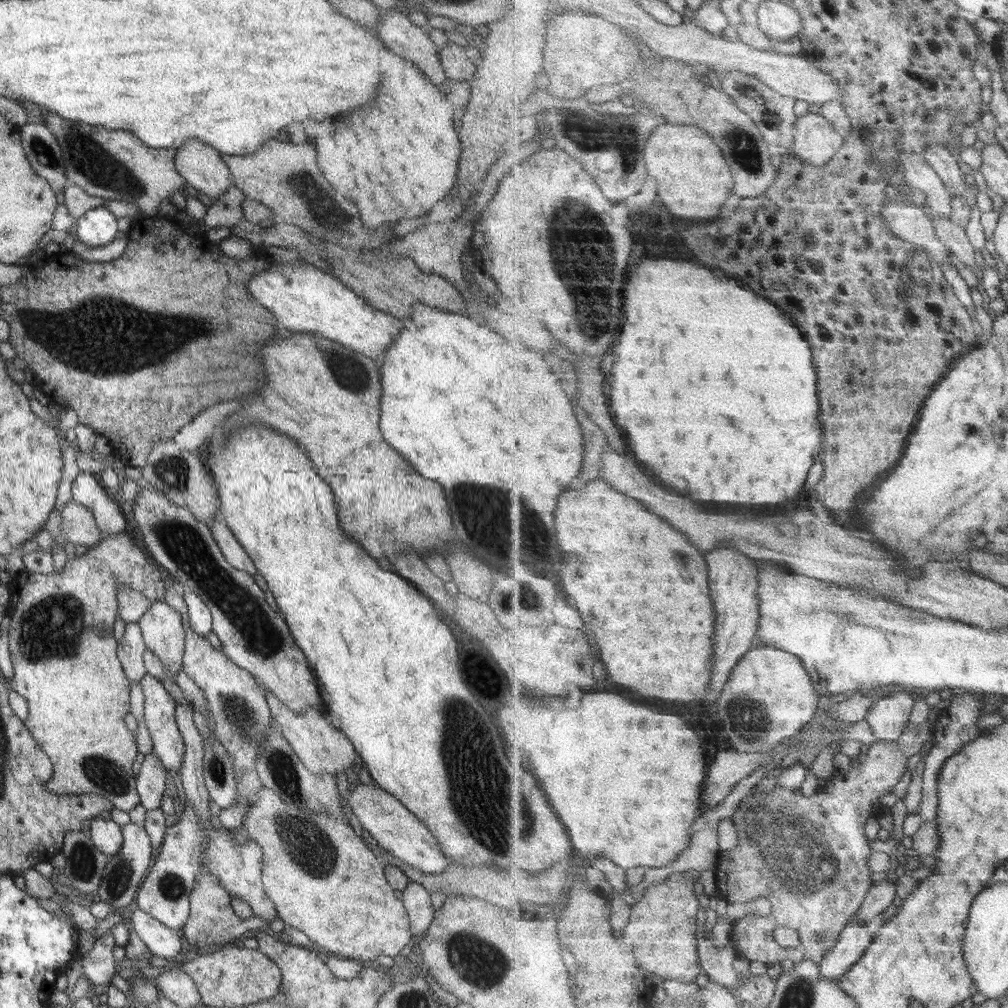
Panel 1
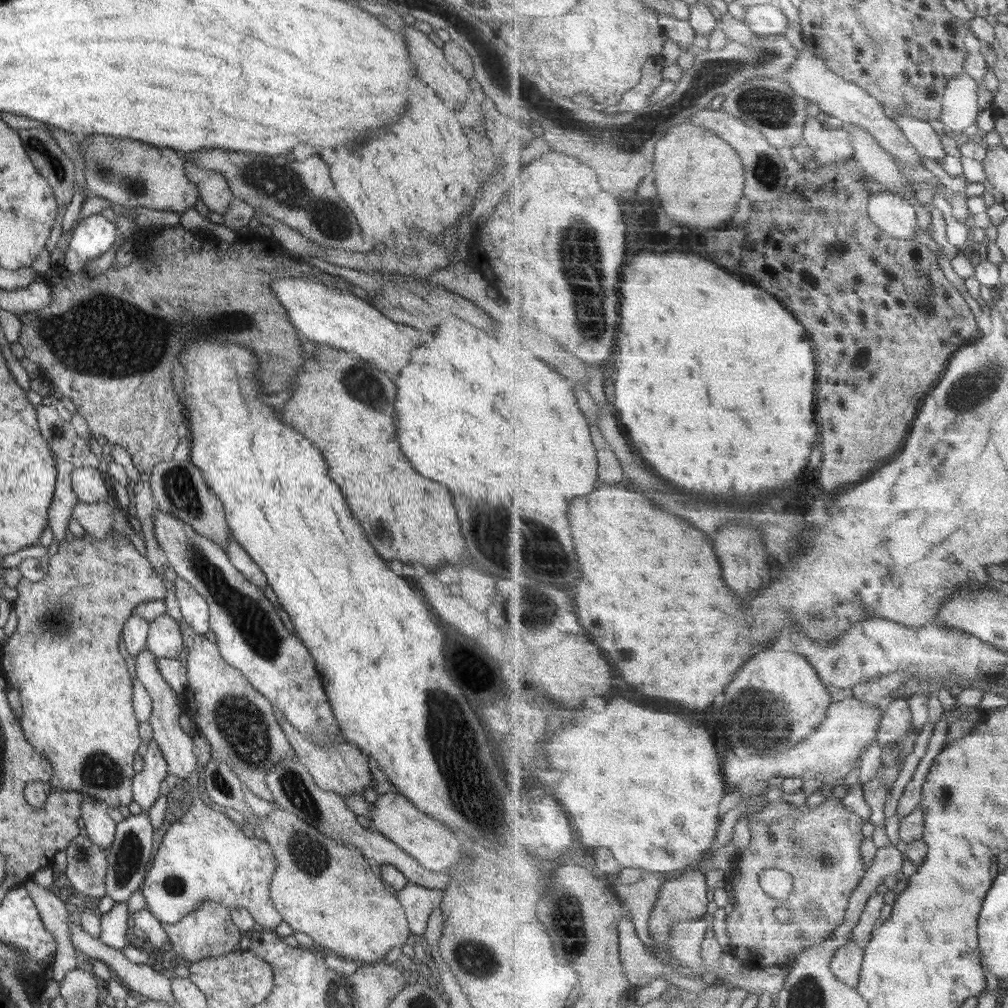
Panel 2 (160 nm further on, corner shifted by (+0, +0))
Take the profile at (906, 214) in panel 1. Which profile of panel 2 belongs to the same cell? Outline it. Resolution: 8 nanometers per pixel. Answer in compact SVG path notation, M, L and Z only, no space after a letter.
M897 192L873 193L869 198L868 213L871 220L893 238L914 240L919 232L913 203Z

